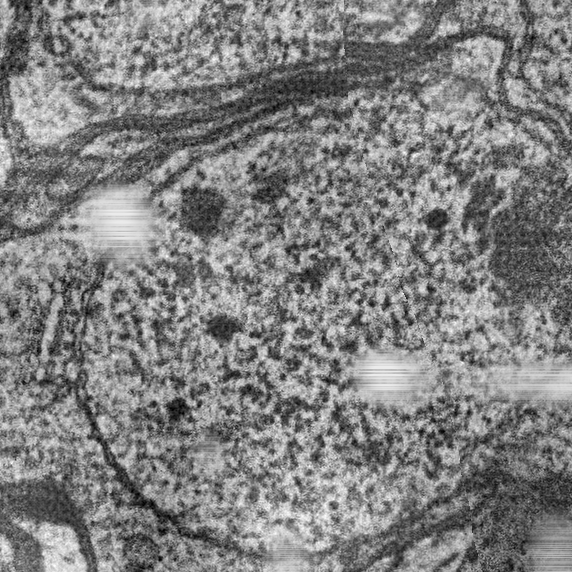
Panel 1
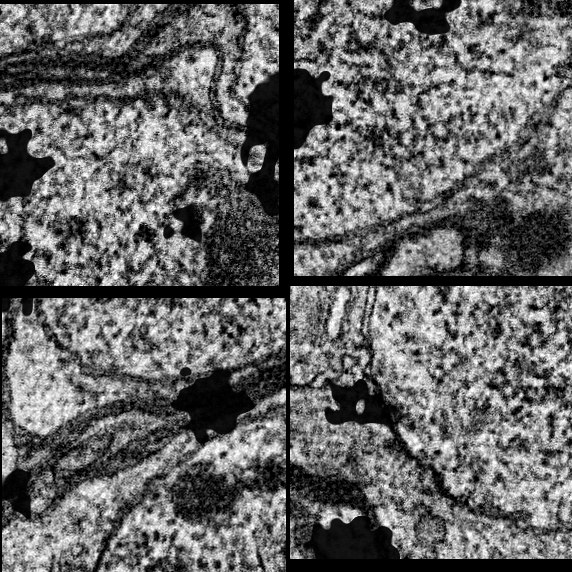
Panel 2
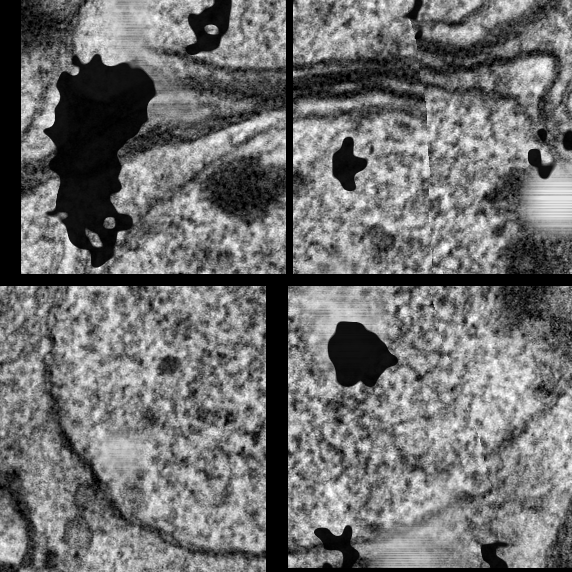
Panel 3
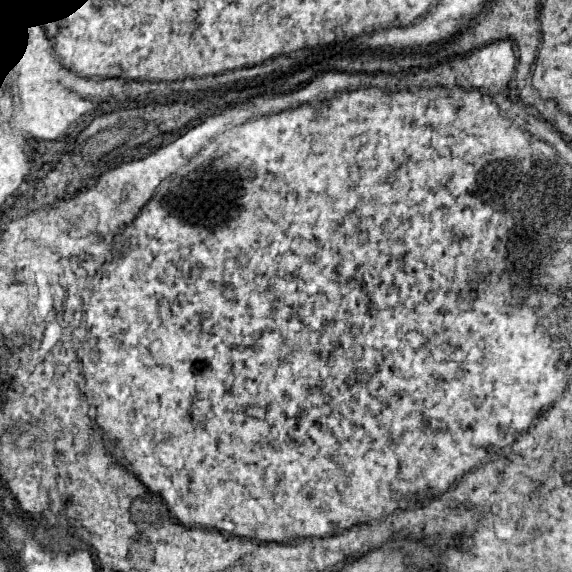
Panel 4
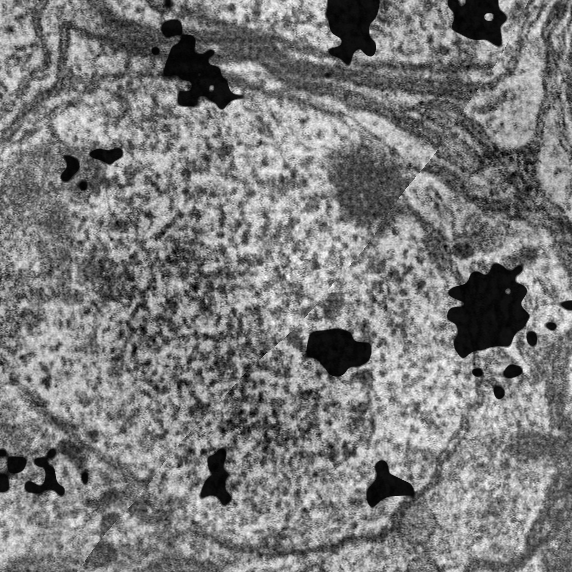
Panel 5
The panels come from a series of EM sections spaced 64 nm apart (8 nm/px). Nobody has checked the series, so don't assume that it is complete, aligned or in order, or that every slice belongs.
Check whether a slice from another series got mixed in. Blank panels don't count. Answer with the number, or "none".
none

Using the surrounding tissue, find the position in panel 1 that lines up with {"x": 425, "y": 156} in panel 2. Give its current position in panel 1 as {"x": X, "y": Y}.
{"x": 421, "y": 464}

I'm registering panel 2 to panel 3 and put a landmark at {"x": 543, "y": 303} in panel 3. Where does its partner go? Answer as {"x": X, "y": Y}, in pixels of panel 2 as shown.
{"x": 253, "y": 281}

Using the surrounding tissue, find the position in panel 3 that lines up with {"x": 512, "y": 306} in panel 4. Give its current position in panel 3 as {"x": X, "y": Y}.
{"x": 504, "y": 325}

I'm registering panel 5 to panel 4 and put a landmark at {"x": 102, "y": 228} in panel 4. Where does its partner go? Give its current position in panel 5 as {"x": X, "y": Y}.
{"x": 460, "y": 239}

